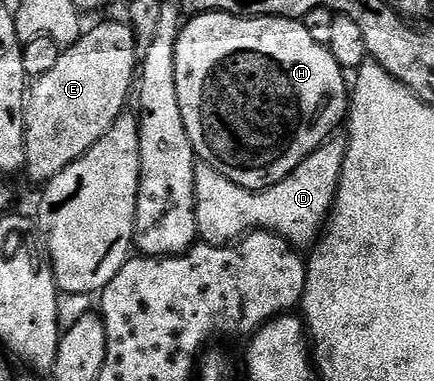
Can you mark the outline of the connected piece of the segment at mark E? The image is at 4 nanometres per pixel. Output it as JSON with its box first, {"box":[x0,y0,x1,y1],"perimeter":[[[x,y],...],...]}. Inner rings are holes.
{"box":[23,22,141,185],"perimeter":[[[130,22],[99,23],[92,31],[84,30],[72,47],[64,47],[57,65],[49,73],[38,76],[30,84],[23,117],[23,148],[25,175],[38,185],[46,185],[61,169],[77,161],[124,114],[127,98],[132,98],[137,82],[137,64],[141,55],[135,42],[135,30]]]}

